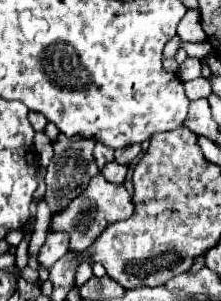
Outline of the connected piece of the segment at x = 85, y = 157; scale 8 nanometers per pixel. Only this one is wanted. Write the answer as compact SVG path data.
M60 135L60 139L54 143L54 159L48 165L46 171L46 195L44 199L48 201L50 209L56 213L60 211L64 205L68 205L72 199L76 199L88 185L88 181L100 171L92 149L94 149L96 141L94 139L80 139L80 137L64 137Z

